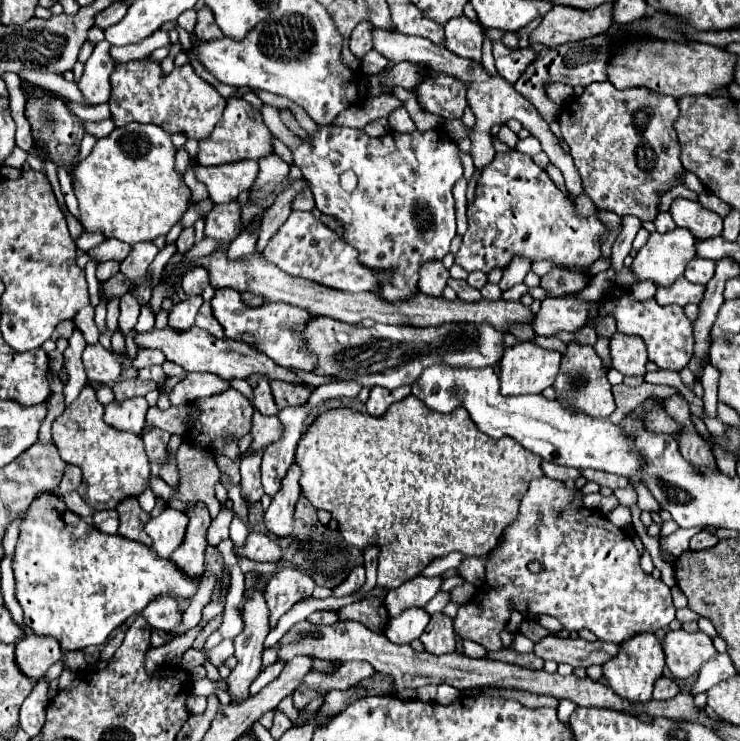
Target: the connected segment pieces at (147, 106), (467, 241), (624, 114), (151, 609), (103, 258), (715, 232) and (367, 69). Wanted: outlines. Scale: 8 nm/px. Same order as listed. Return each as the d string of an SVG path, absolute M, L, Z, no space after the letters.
M135 60L135 62L127 62L121 64L115 74L111 76L111 84L113 84L113 92L111 92L111 116L115 118L115 126L125 126L129 122L141 122L141 124L159 124L165 130L175 132L185 132L189 138L201 140L207 138L215 124L221 120L223 110L227 100L217 92L217 88L209 82L205 82L203 78L199 78L193 70L191 64L185 64L181 68L173 68L173 72L169 76L163 76L161 66L157 62L149 62L149 60Z
M519 150L495 154L495 160L477 180L475 202L467 208L467 216L469 230L455 254L455 264L467 272L505 268L515 256L531 260L551 258L557 266L587 268L601 254L599 236L605 230L601 220L577 214L571 196L563 194L549 174Z
M609 80L593 82L581 96L573 96L561 106L559 126L565 142L571 148L575 168L581 174L583 190L601 210L615 212L619 216L633 214L639 220L653 220L657 216L659 192L673 188L683 172L679 152L681 144L673 128L679 116L679 104L675 98L659 94L649 88L619 90Z
M159 598L159 602L151 602L143 616L155 630L173 630L183 622L183 610L179 608L175 598Z
M105 240L99 246L95 246L93 250L89 250L89 256L95 256L97 262L107 262L107 260L125 260L131 254L131 246L127 246L125 242L119 240Z
M675 198L669 212L677 226L691 230L691 234L701 240L719 236L723 230L723 218L703 208L699 202L687 198Z
M371 50L369 54L363 56L363 60L361 60L361 70L363 70L365 74L377 74L377 72L381 72L387 64L389 64L387 58L383 58L379 52Z

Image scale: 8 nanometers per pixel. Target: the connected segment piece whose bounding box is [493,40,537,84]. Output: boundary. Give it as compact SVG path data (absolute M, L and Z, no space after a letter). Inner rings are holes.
M501 40L493 42L493 56L495 66L507 82L515 84L517 78L525 72L525 68L535 60L535 52L531 48L509 48Z

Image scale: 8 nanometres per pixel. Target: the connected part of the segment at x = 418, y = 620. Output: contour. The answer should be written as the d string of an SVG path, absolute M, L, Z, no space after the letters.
M409 608L397 618L389 618L389 624L385 628L385 636L395 644L411 644L417 640L425 626L429 624L429 614L423 608Z

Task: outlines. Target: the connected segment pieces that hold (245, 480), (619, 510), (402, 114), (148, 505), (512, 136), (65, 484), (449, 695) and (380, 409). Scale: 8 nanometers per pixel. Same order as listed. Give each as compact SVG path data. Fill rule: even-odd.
M257 452L253 456L247 456L241 460L241 494L247 504L257 504L263 498L263 486L261 486L261 472L259 472L259 462L261 454Z
M619 504L619 506L615 506L615 508L607 514L607 518L609 518L609 522L611 522L611 524L615 524L615 526L623 528L623 526L631 524L631 510L629 510L627 506Z
M403 106L395 108L395 110L389 114L389 126L391 126L391 130L395 130L395 132L413 132L413 130L415 130L413 120L409 118L409 114L407 114L407 110L405 110Z
M147 484L147 488L143 490L143 494L139 494L139 504L141 504L141 508L143 508L145 512L151 512L151 510L153 510L153 506L155 506L155 494L153 494L153 490L151 490L149 484Z
M503 124L501 126L497 137L500 141L507 144L511 149L514 149L517 142L519 141L519 137L517 136L517 134L511 131L506 124Z
M67 466L63 482L59 484L59 494L67 494L67 492L75 492L79 486L83 484L83 474L79 466Z
M439 684L439 690L437 690L437 702L439 704L451 704L451 702L457 702L461 698L461 692L453 686L447 686L447 684Z
M375 386L375 388L371 388L371 396L367 400L367 412L371 416L383 416L385 410L389 408L389 404L403 400L409 394L411 394L411 386L399 386L395 390Z

